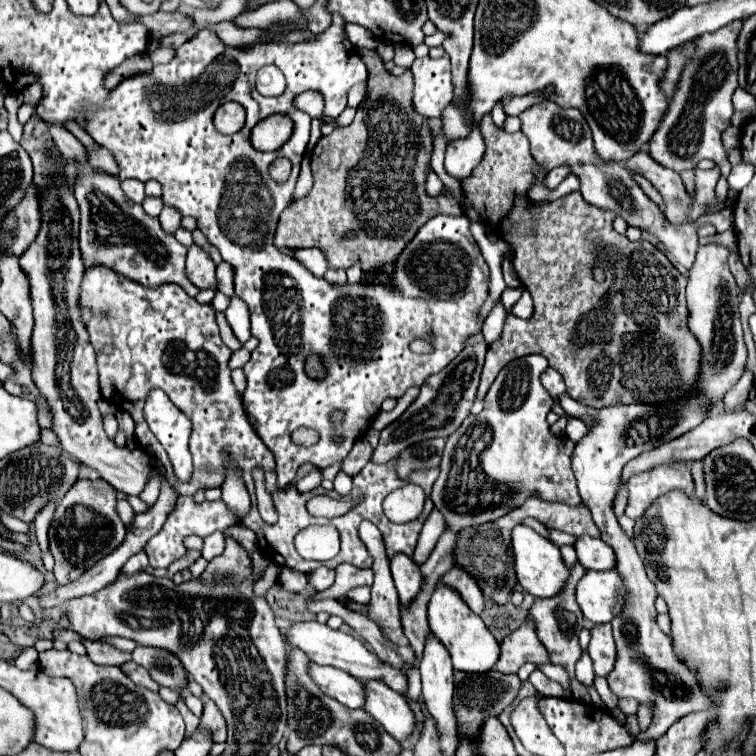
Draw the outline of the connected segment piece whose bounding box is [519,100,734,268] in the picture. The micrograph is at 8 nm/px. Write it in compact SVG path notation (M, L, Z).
M545 100L541 104L535 104L519 114L521 118L521 132L529 138L531 154L533 158L549 172L557 164L569 164L573 172L581 180L581 194L583 198L603 210L611 210L617 216L621 216L629 226L635 226L639 230L645 230L653 234L665 248L675 256L679 264L689 268L695 260L697 253L697 228L704 224L713 224L718 233L733 228L734 215L730 208L722 209L714 214L703 214L696 221L683 224L683 226L671 226L659 206L641 190L641 186L631 178L631 174L625 170L619 162L605 162L599 156L595 156L593 142L591 142L591 130L583 118L583 114L577 108L561 108L559 104Z

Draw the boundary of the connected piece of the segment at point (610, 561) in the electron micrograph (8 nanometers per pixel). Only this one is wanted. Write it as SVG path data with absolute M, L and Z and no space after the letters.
M579 536L573 544L577 560L585 570L611 570L615 564L613 550L599 538Z

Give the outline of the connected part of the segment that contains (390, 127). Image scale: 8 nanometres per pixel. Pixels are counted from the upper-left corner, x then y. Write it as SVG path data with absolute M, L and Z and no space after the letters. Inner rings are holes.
M359 50L359 56L361 60L367 64L369 68L369 80L367 80L367 96L365 100L361 102L361 106L357 108L357 114L355 114L355 120L345 126L345 128L337 128L333 130L329 136L323 136L317 146L313 148L313 154L311 154L311 168L313 168L313 180L315 180L315 186L313 190L305 196L305 198L299 198L295 200L289 208L283 210L281 218L279 218L279 224L277 224L277 232L275 232L275 246L277 248L321 248L325 250L327 254L327 260L329 260L329 268L349 268L355 260L361 260L361 268L363 270L375 270L379 266L383 266L385 262L395 262L399 252L405 248L405 244L417 234L417 230L425 224L425 208L423 208L423 196L425 196L425 180L427 180L427 174L431 170L429 162L431 162L431 152L433 152L433 134L431 134L431 126L429 126L429 118L421 116L415 108L413 108L413 76L411 72L405 72L403 76L393 76L385 70L381 58L377 56L375 50ZM347 230L355 230L357 232L357 238L353 240L345 240L343 234Z

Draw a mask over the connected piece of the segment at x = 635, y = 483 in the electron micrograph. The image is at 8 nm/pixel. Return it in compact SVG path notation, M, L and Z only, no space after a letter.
M673 464L673 466L657 466L649 472L637 474L627 482L629 488L629 502L625 514L637 520L653 500L673 488L681 488L687 494L693 494L693 478L687 464Z

